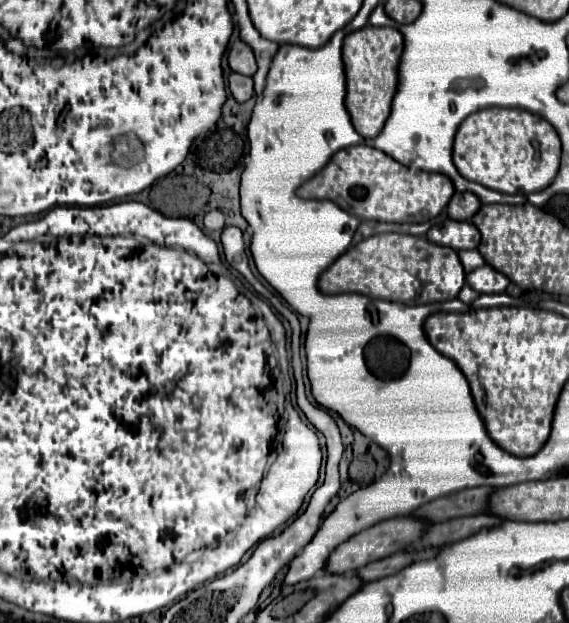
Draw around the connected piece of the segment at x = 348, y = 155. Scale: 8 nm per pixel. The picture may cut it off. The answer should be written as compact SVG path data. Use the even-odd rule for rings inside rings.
M351 146L339 150L319 174L297 190L301 198L331 200L359 220L379 222L427 222L445 210L453 192L455 190L447 176L413 172L371 146Z

